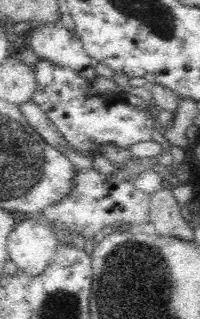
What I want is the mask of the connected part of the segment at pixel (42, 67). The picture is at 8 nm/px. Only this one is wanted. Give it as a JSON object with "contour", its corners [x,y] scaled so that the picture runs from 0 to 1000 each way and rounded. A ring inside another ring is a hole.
{"contour":[[[200,185],[165,216],[185,273],[170,279],[155,317],[180,323],[230,354],[230,364],[265,382],[280,411],[310,423],[310,433],[330,433],[340,455],[370,473],[410,473],[420,486],[455,473],[460,483],[500,483],[495,467],[530,451],[570,451],[600,458],[600,464],[640,467],[685,448],[765,439],[765,370],[785,370],[795,361],[770,332],[740,329],[715,354],[705,354],[690,339],[670,339],[670,332],[640,326],[630,317],[570,320],[540,301],[480,304],[445,288],[450,248],[380,229],[360,213],[300,213],[260,204],[230,185]]]}

